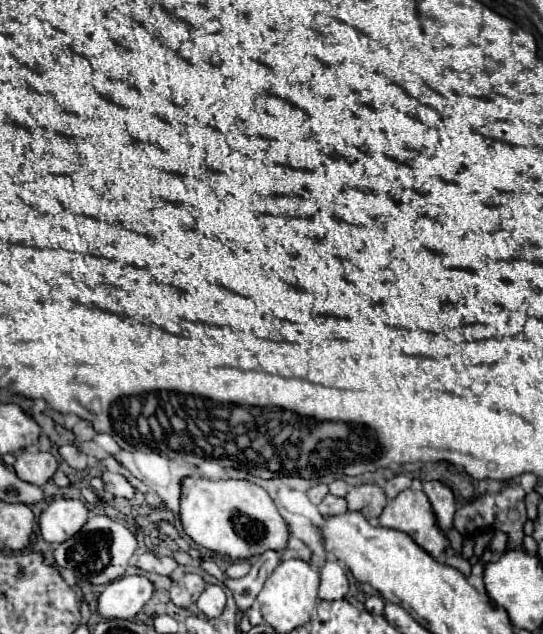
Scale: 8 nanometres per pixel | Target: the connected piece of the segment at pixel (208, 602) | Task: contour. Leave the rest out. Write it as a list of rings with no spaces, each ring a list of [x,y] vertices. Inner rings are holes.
[[[207,584],[203,594],[197,600],[199,610],[207,616],[207,618],[215,618],[223,612],[225,608],[225,592],[219,584]]]

